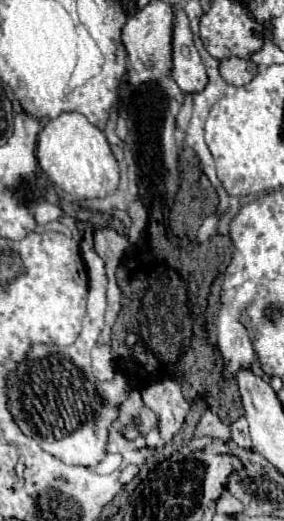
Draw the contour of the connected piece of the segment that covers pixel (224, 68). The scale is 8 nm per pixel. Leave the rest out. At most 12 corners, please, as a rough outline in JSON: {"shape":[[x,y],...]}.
{"shape":[[239,57],[219,61],[219,73],[235,87],[253,79],[251,63]]}

